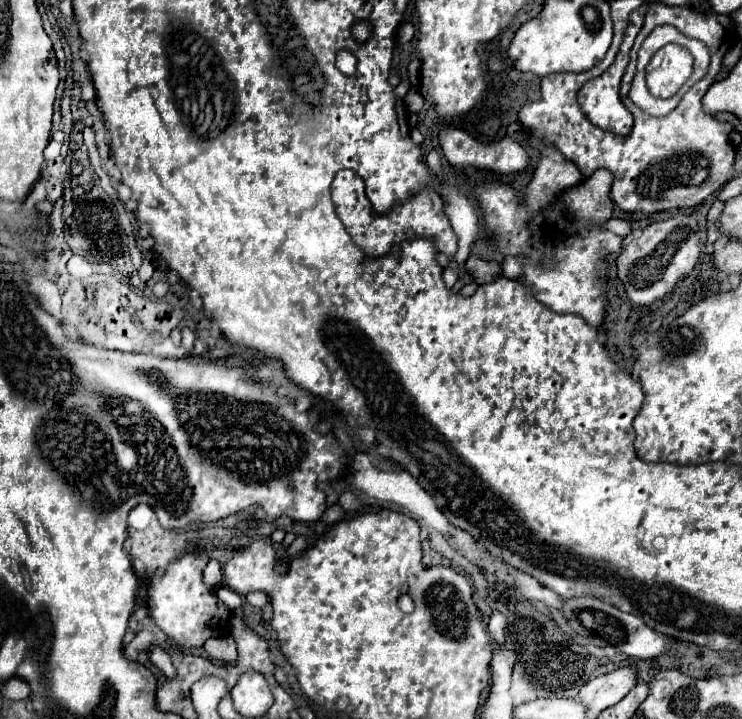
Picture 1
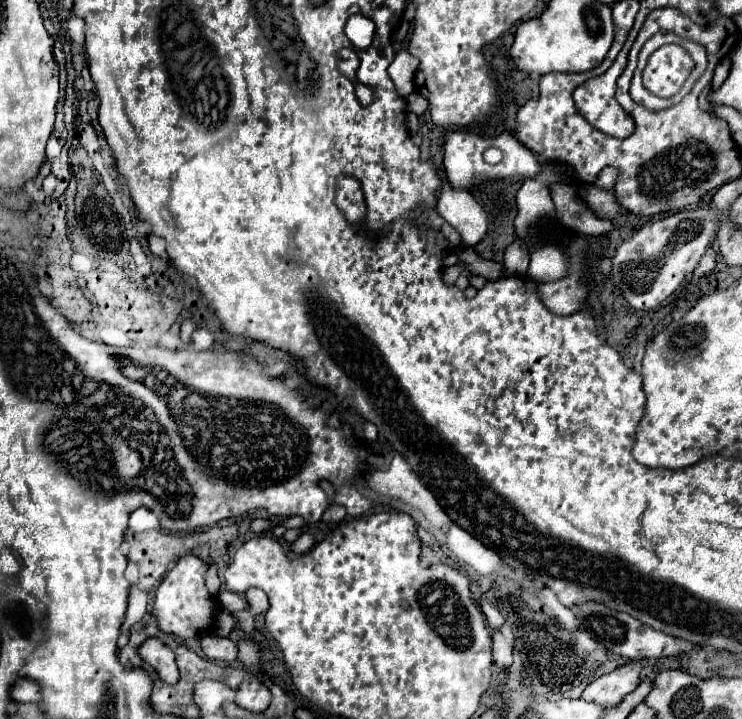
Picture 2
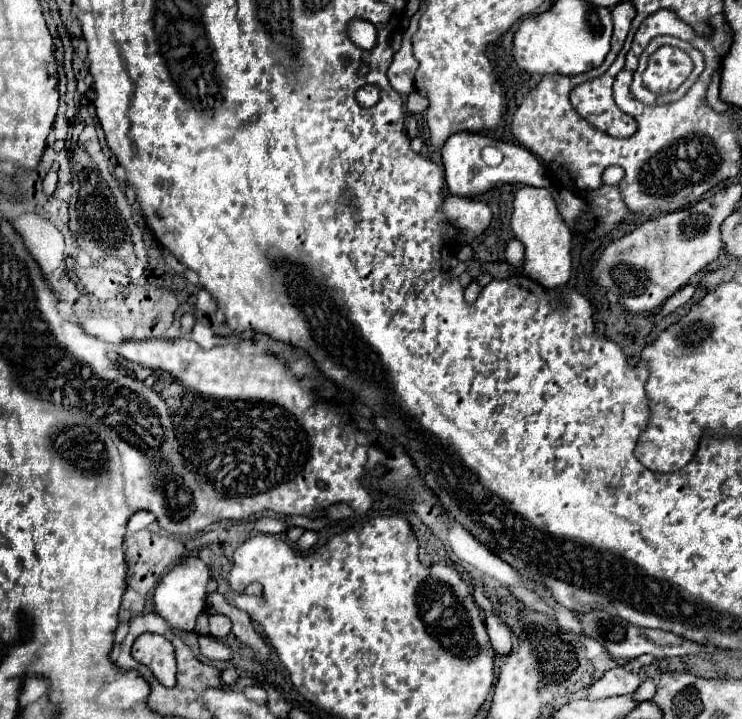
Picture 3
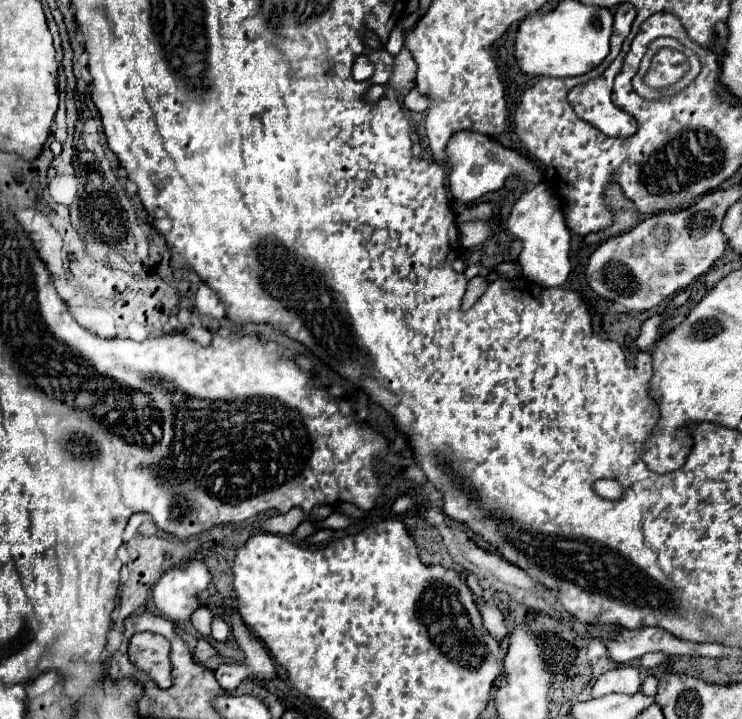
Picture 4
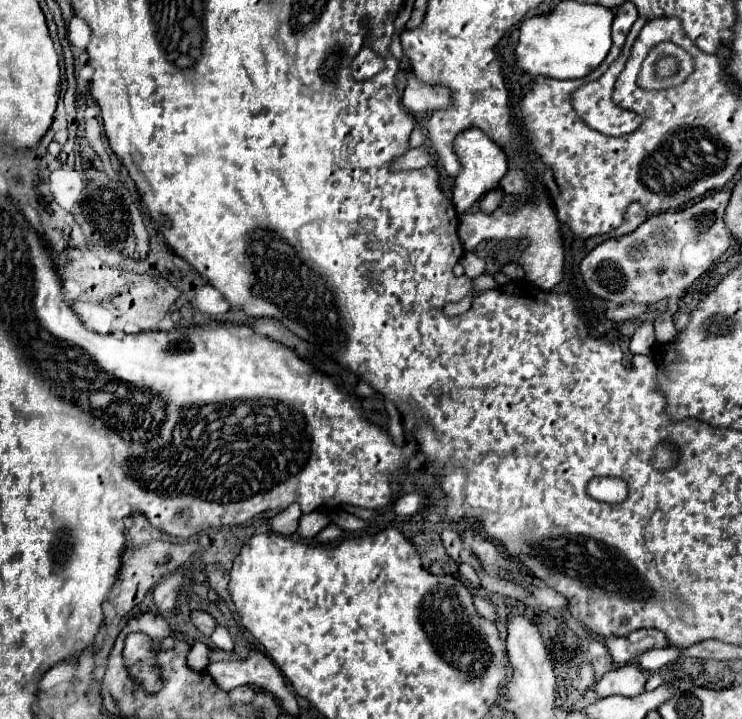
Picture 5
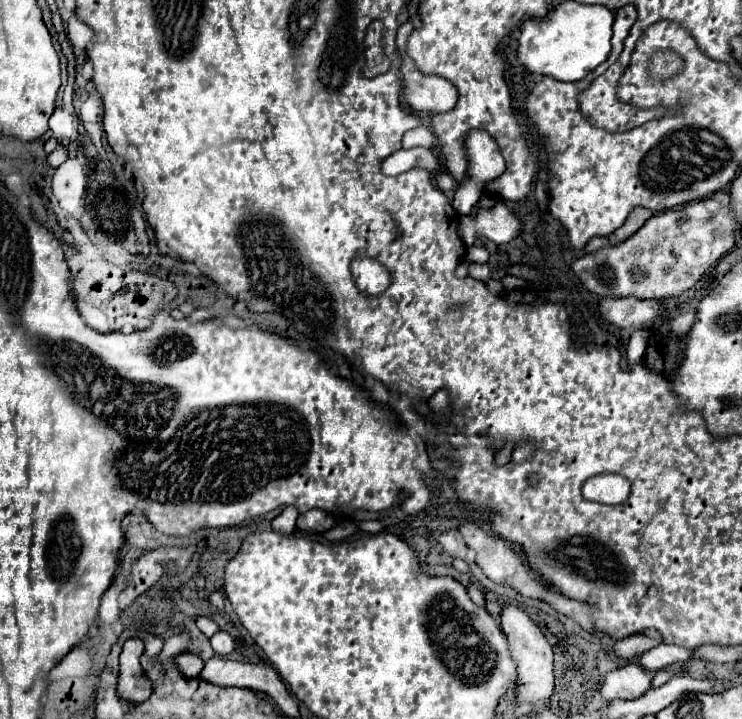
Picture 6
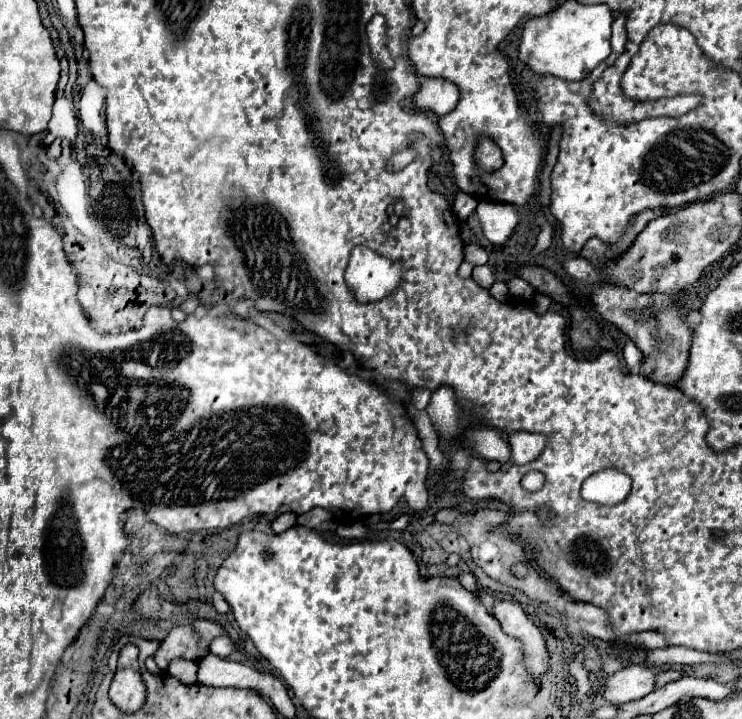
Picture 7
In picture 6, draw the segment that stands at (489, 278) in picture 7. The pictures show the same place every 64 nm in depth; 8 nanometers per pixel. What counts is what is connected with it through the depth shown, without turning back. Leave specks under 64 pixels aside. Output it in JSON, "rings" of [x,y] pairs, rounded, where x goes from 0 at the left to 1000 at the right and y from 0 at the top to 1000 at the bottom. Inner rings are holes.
{"rings":[[[631,364],[631,381],[642,389],[650,389],[650,392],[660,387],[658,367],[644,367],[644,364]]]}

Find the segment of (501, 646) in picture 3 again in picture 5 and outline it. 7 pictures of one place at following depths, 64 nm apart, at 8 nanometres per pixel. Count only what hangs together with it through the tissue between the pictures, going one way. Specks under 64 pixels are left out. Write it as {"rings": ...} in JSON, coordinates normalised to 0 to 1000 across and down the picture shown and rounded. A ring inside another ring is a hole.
{"rings":[[[639,829],[639,843],[644,848],[644,854],[660,865],[668,865],[668,846],[652,832],[652,829]]]}

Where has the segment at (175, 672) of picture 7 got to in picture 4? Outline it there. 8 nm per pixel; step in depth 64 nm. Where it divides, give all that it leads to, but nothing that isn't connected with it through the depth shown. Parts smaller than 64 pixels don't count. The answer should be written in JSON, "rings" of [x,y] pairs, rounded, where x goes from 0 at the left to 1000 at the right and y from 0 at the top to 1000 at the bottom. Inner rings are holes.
{"rings":[[[275,887],[267,890],[267,898],[264,898],[264,918],[267,921],[275,921],[275,918],[291,912],[291,910],[294,910],[294,904],[280,890],[275,890]]]}

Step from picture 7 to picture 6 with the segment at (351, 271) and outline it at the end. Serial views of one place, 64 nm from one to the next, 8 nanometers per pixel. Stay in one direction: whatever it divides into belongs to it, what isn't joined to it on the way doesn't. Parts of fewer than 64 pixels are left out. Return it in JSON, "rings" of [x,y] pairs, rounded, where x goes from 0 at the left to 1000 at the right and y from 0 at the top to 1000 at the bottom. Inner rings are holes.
{"rings":[[[482,359],[482,362],[477,362],[474,381],[477,381],[480,398],[488,406],[493,406],[493,409],[512,409],[526,395],[523,376],[512,364],[507,364],[501,359]]]}

